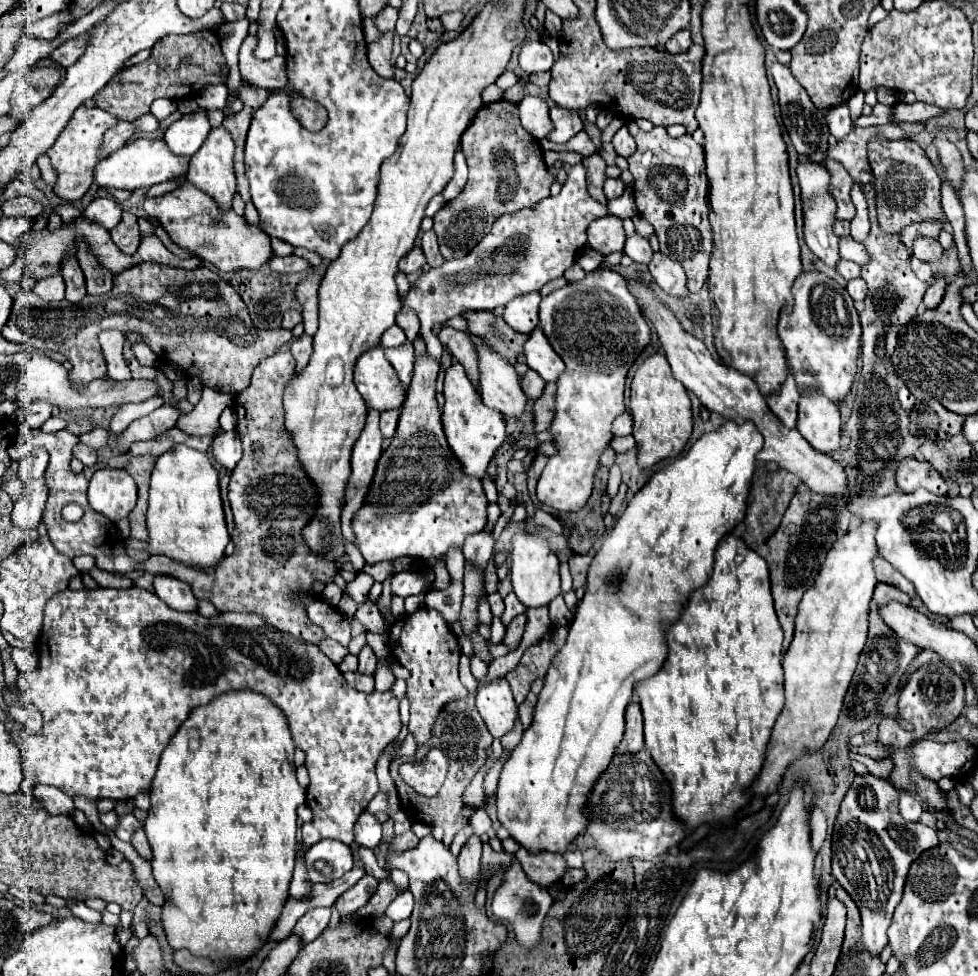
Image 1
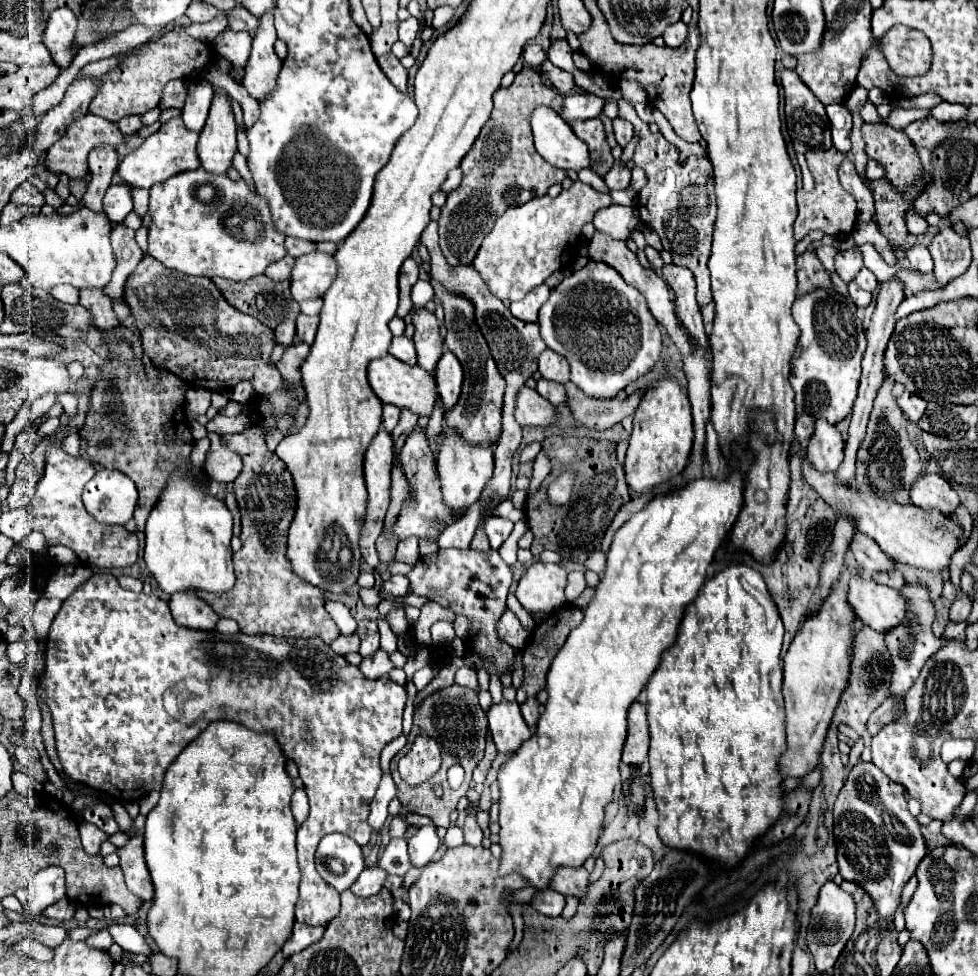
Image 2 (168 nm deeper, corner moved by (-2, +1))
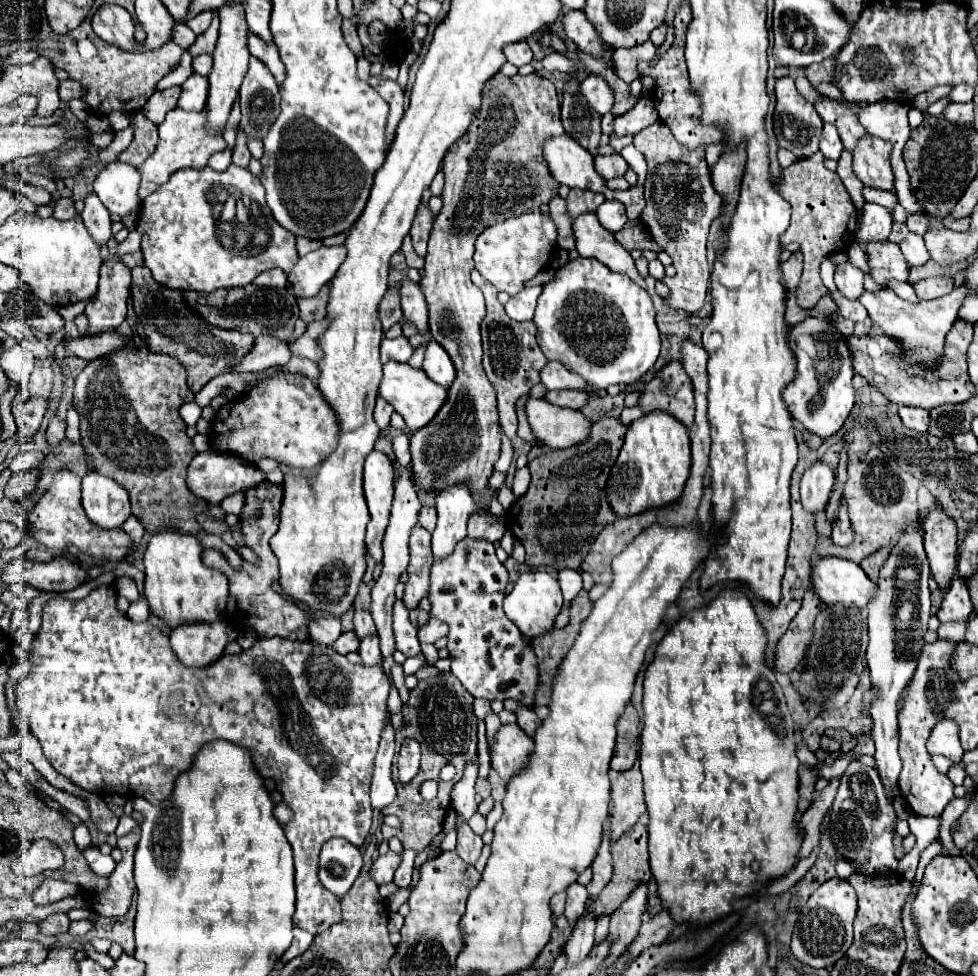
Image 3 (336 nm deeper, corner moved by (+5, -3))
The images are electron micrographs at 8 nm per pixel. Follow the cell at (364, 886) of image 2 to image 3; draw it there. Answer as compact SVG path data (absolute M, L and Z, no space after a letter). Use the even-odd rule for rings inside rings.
M388 851L386 855L380 855L372 869L370 869L370 875L376 879L378 885L382 883L390 883L392 877L394 877L394 871L400 867L402 863L402 853L394 853L394 851Z

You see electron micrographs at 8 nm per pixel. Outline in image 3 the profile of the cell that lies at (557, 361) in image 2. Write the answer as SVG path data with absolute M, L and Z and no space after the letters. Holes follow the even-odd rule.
M548 361L548 365L542 369L540 377L548 389L558 389L558 391L560 389L590 389L592 387L580 375L570 373L564 365L560 365L560 361Z

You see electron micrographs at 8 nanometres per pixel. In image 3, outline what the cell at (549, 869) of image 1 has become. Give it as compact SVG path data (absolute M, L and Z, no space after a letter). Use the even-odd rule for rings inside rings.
M574 883L566 889L566 893L568 893L568 901L566 901L564 915L566 915L568 923L574 925L578 921L578 917L584 913L584 907L586 907L586 901L588 901L588 891L586 891L584 885Z

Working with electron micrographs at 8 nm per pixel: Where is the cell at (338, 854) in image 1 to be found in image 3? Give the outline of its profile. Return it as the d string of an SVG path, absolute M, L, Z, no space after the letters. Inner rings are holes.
M330 839L320 853L320 881L336 895L344 895L362 869L360 849L346 839Z

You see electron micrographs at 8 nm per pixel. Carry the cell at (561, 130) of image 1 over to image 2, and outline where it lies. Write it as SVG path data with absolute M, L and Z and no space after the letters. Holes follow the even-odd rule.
M575 93L575 95L567 95L563 99L563 105L559 107L559 115L565 123L571 121L585 121L585 119L593 119L601 113L603 109L603 99L599 99L597 95L583 95L583 93Z

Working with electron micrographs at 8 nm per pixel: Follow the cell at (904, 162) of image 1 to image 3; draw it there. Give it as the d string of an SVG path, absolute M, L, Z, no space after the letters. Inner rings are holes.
M822 95L814 103L814 107L816 107L818 115L822 117L822 121L832 123L838 129L840 139L842 139L842 143L848 151L852 151L856 147L856 141L866 135L866 131L860 129L860 123L856 121L856 115L846 107L844 101Z

